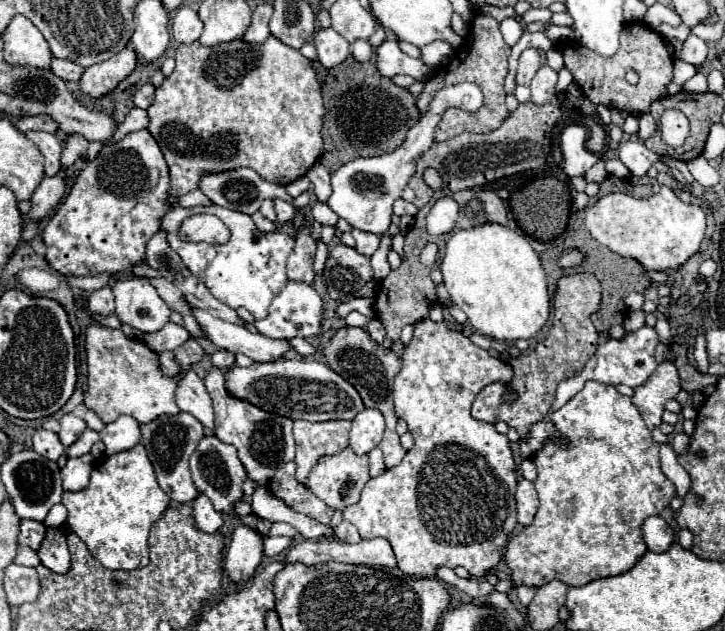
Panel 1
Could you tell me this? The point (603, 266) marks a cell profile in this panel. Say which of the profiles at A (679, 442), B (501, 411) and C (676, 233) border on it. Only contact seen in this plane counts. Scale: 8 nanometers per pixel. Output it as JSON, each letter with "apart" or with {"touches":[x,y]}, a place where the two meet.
{"A":"apart","B":{"touches":[599,303]},"C":{"touches":[613,250]}}

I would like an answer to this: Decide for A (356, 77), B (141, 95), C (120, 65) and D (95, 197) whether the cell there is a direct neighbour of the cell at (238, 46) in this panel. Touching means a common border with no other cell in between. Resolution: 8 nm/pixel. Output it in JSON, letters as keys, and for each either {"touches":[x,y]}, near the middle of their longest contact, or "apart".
{"A":{"touches":[322,118]},"B":{"touches":[153,99]},"C":"apart","D":{"touches":[165,162]}}

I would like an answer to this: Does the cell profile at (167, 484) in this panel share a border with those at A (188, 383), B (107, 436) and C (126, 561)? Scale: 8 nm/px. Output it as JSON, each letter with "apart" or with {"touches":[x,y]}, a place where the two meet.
{"A":{"touches":[194,417]},"B":{"touches":[140,434]},"C":{"touches":[155,473]}}

